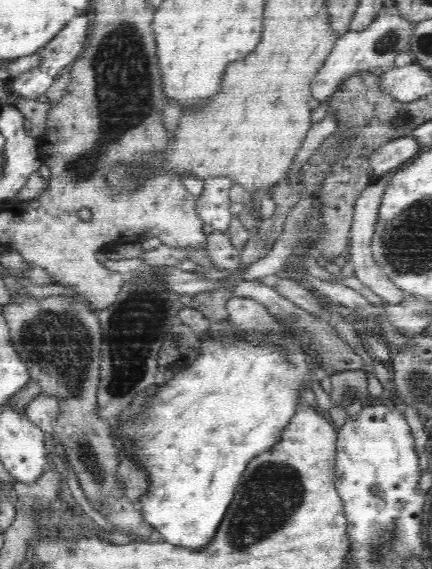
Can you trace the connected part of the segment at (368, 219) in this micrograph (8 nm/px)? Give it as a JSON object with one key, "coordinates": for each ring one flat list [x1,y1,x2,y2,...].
{"coordinates":[[388,174,380,178,375,178,373,183,370,184,366,190,362,192,359,199,357,199,350,227,350,243,348,244,348,249,350,260,353,262,354,275,357,279,359,279,365,287,369,287,373,293,381,297,384,303,400,304,408,296,408,293,397,287,397,285,385,275,383,268,377,264,371,253,371,237,373,233,375,233,375,223,377,215,379,215,379,203,383,201,384,192,387,190,388,184]]}

